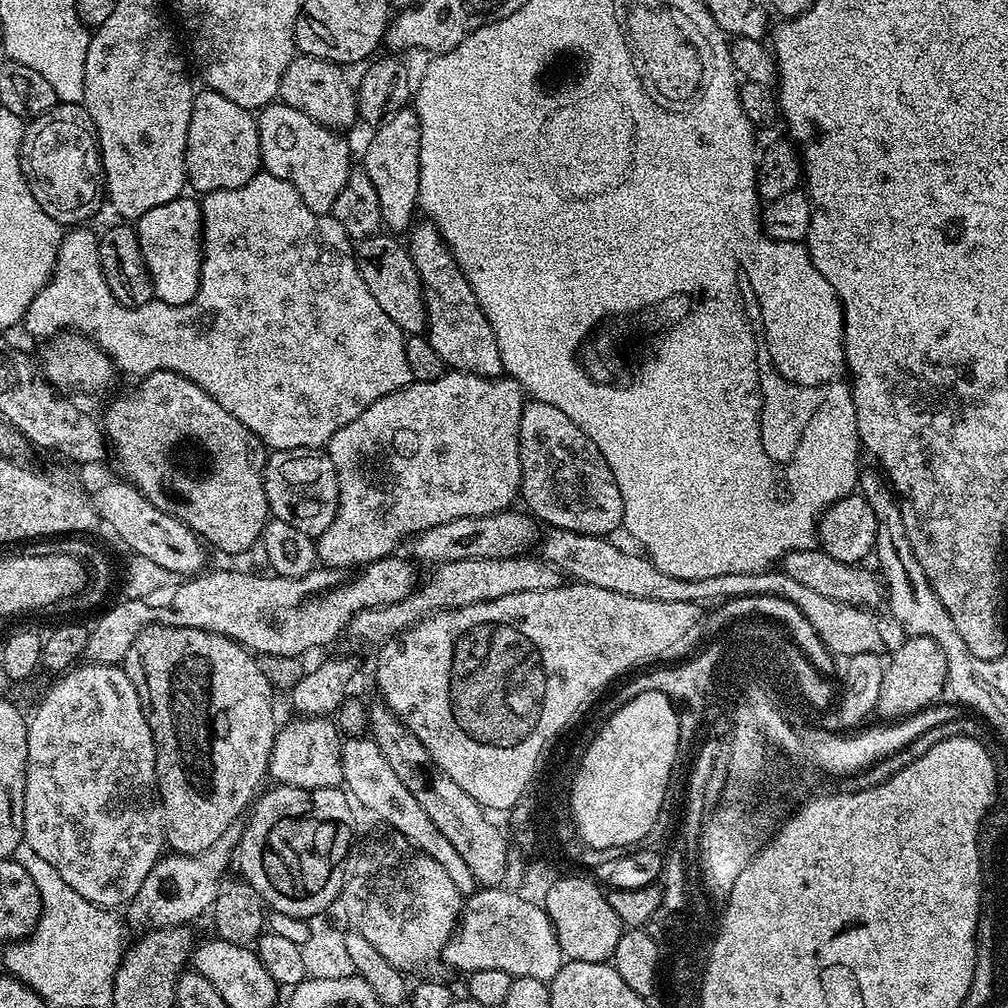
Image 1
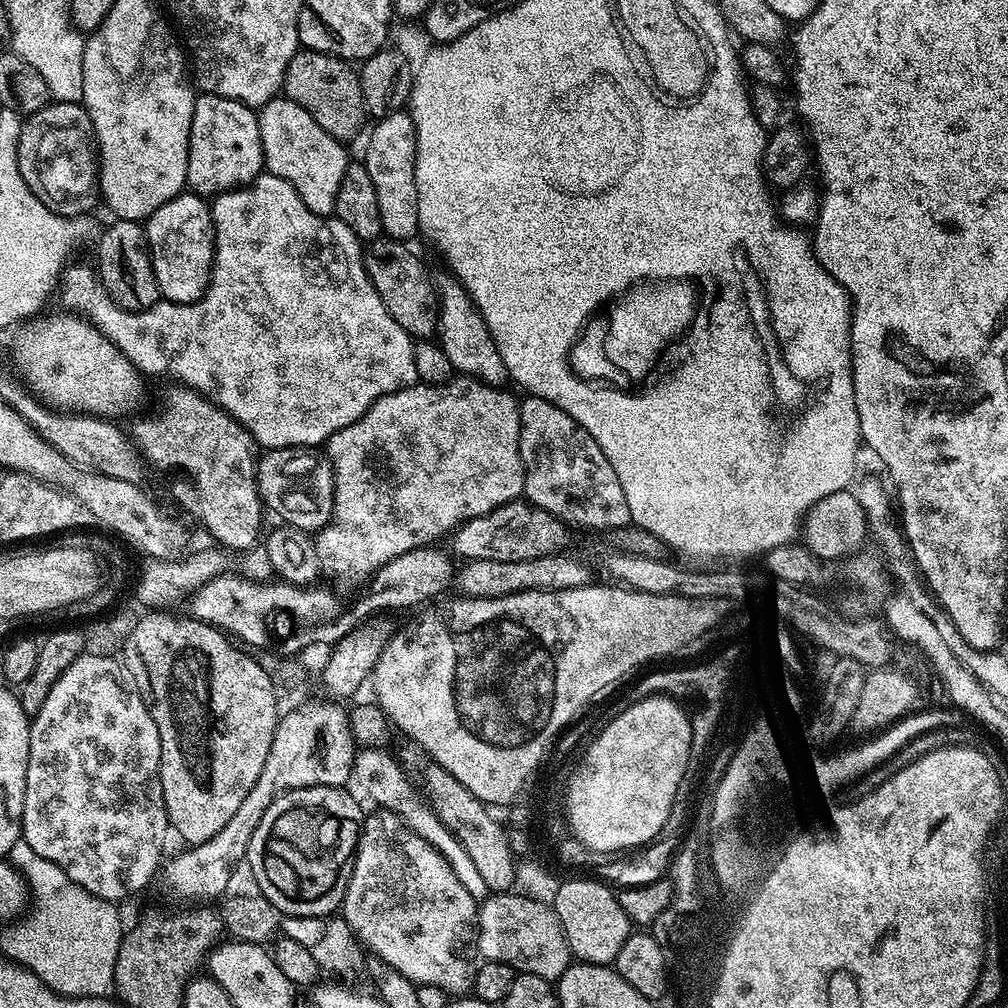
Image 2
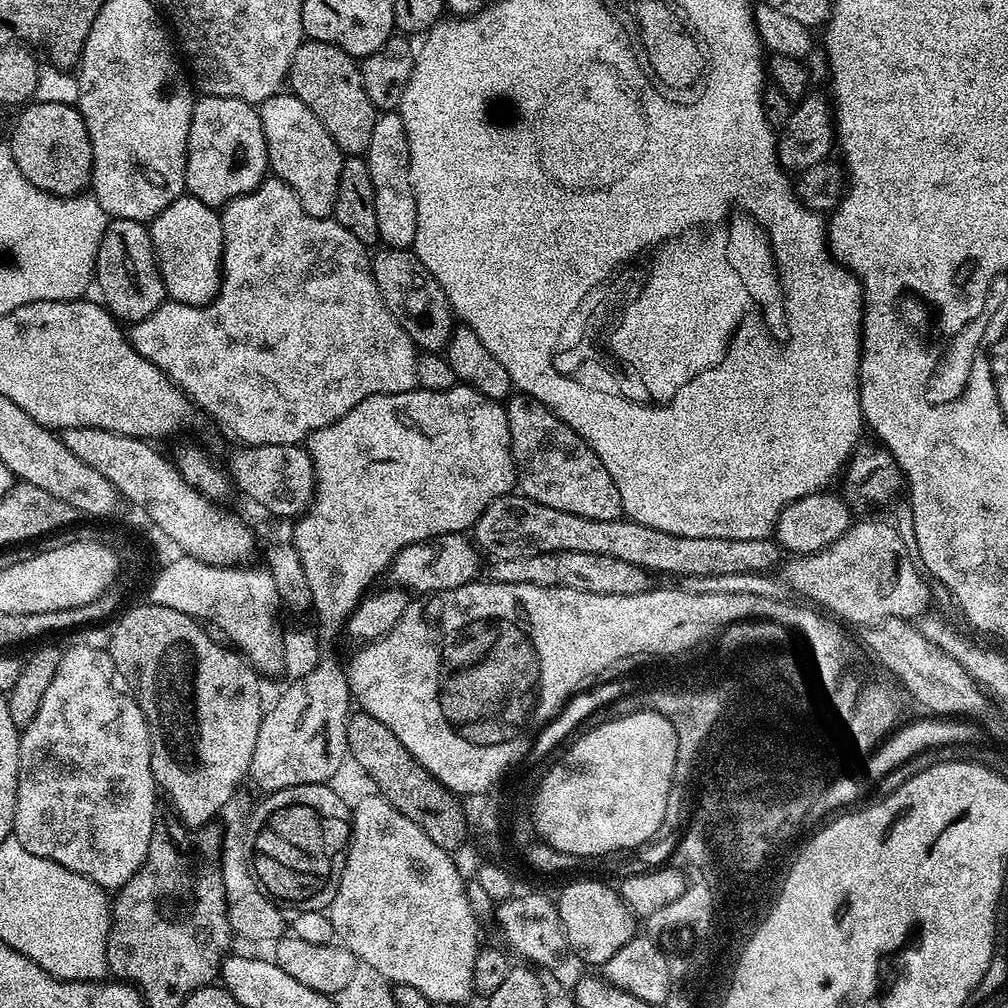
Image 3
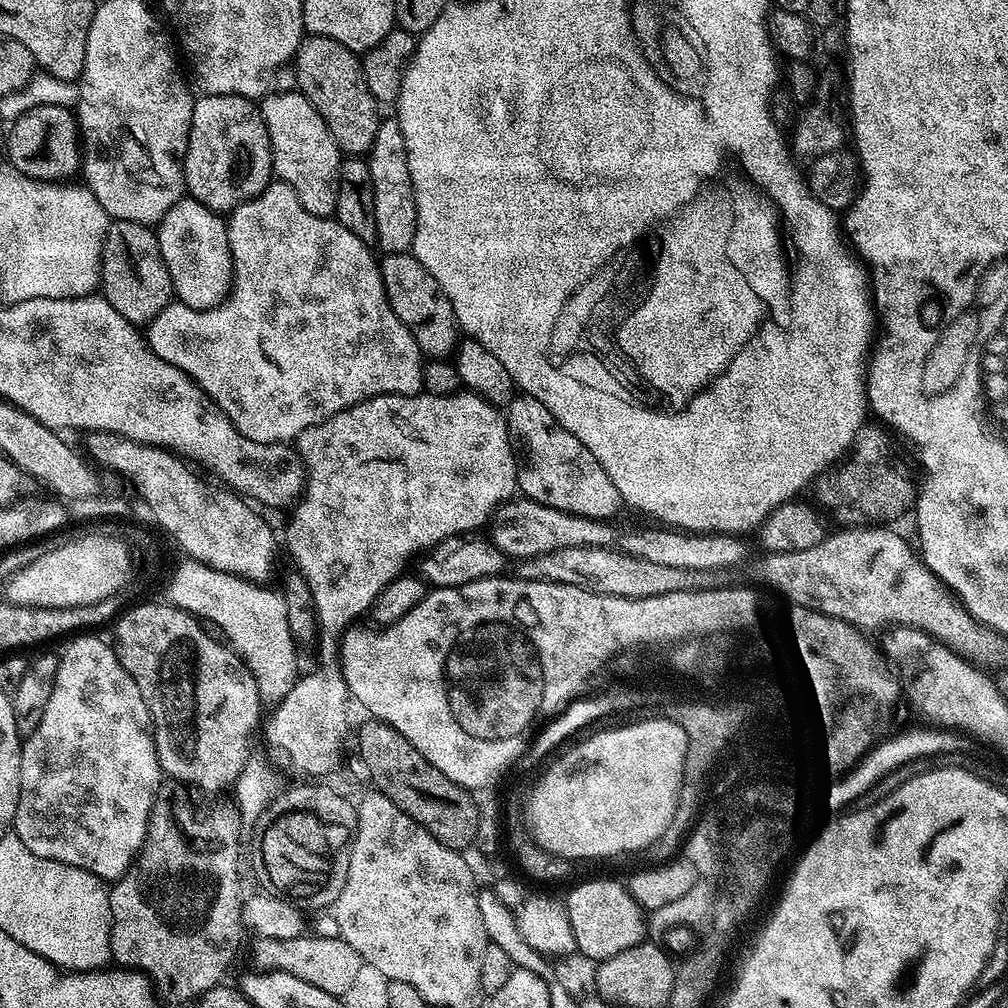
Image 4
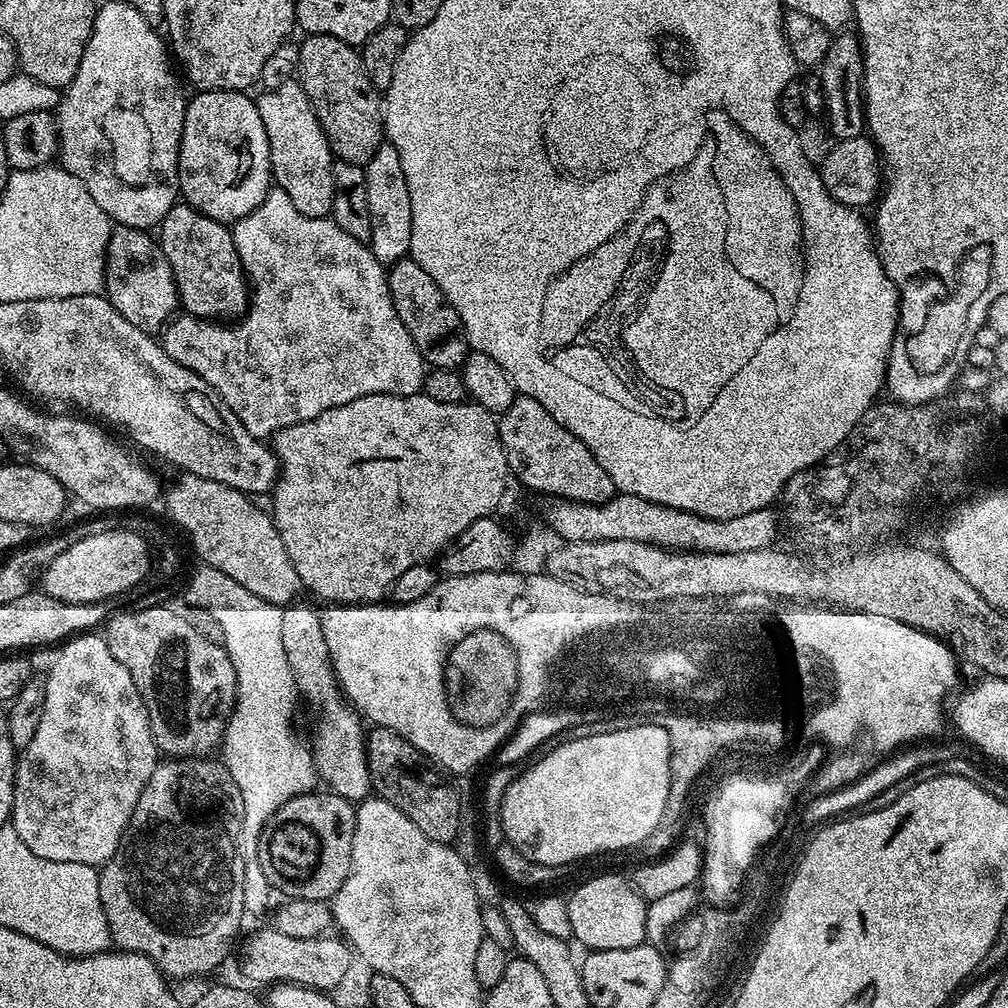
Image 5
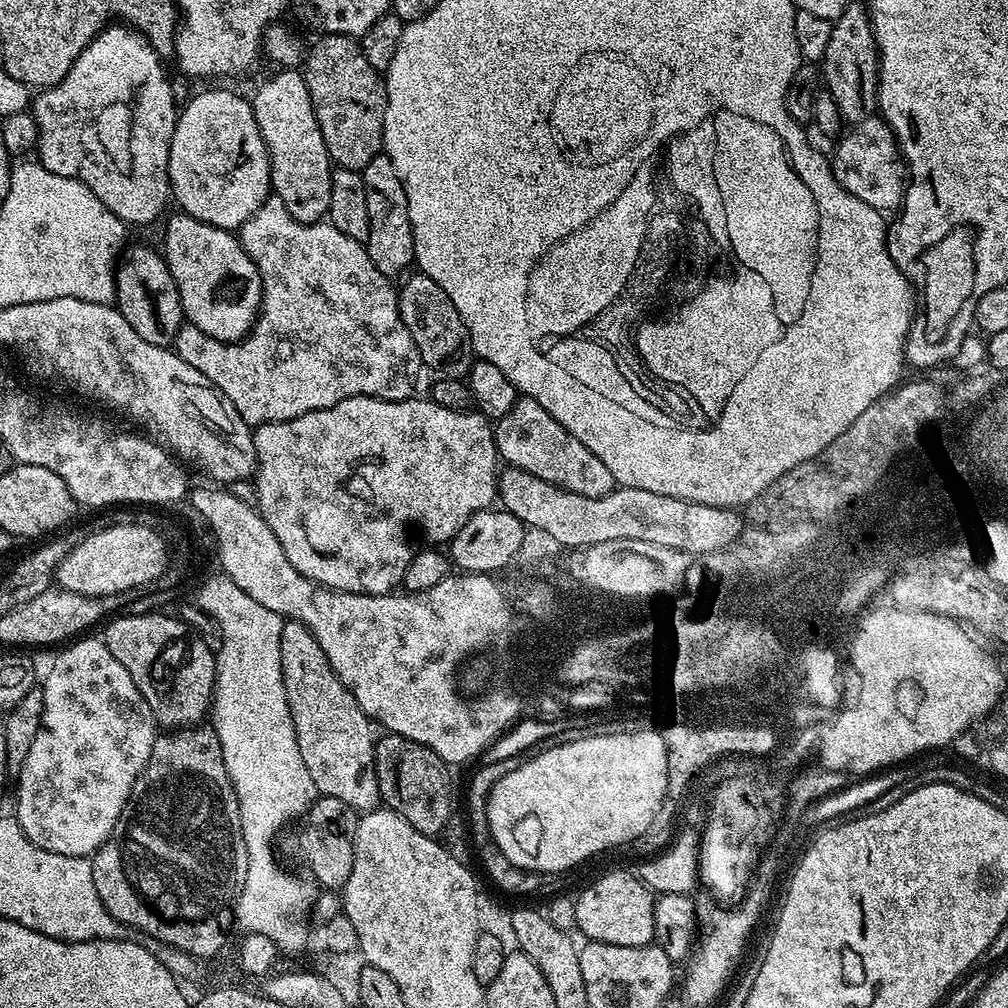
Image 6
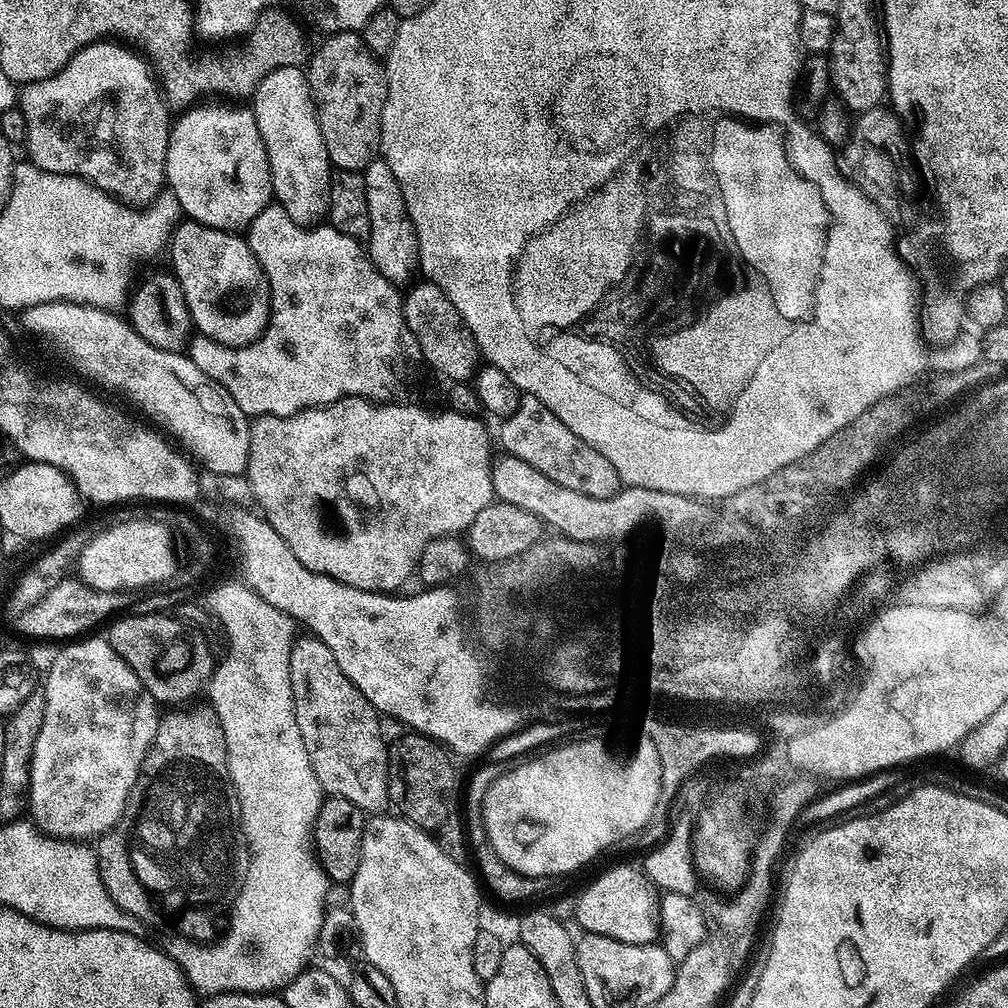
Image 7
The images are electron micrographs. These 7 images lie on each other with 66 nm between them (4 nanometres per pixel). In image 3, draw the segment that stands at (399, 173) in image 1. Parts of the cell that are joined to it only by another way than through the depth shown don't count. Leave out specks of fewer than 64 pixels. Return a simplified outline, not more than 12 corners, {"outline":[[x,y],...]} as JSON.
{"outline":[[399,111],[377,115],[366,153],[378,234],[411,249],[418,230]]}

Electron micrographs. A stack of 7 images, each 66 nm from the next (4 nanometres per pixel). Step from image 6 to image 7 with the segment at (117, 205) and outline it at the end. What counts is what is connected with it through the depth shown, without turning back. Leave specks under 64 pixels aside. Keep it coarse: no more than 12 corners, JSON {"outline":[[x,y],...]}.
{"outline":[[86,44],[18,92],[27,159],[134,206],[165,187],[145,57]]}

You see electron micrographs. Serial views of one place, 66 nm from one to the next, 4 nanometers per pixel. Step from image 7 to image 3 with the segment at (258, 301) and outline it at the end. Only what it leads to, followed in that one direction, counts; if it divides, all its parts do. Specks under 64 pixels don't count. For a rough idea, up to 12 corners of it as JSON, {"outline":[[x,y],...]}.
{"outline":[[185,194],[150,221],[169,301],[220,293],[217,209]]}

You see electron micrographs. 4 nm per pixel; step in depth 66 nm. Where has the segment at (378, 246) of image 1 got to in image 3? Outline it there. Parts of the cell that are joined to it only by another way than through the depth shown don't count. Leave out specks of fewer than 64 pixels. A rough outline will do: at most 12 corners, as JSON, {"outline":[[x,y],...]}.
{"outline":[[379,249],[372,277],[421,353],[443,353],[452,303],[415,251]]}

